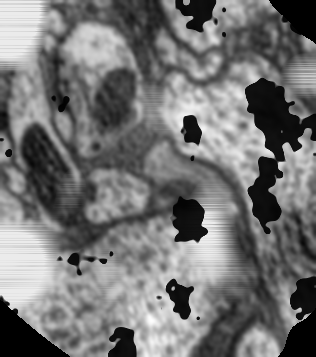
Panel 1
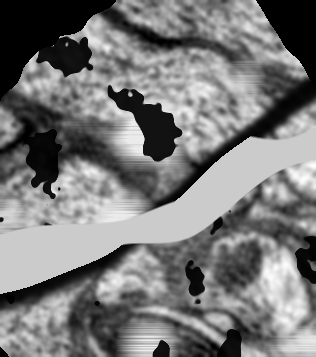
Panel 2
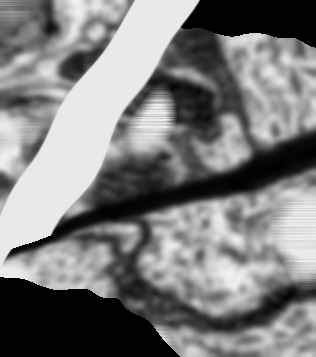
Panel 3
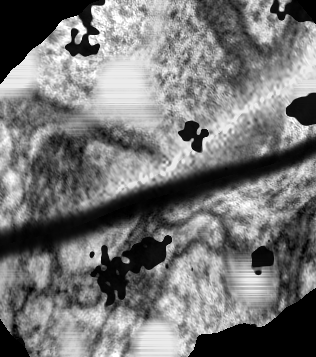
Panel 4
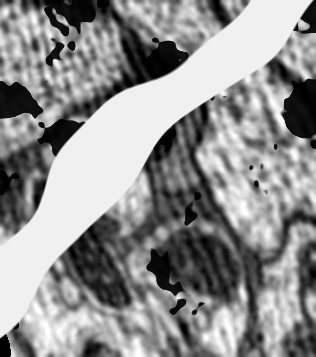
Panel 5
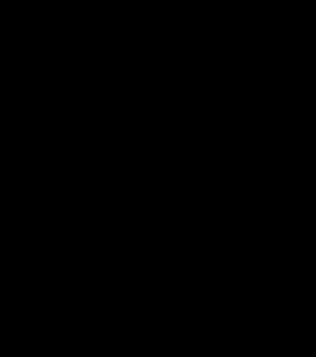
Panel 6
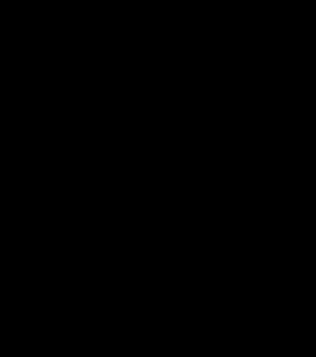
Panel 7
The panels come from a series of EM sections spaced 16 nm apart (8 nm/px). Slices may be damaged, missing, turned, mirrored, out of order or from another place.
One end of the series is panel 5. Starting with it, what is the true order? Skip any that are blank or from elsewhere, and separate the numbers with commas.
5, 3, 4, 1, 2

